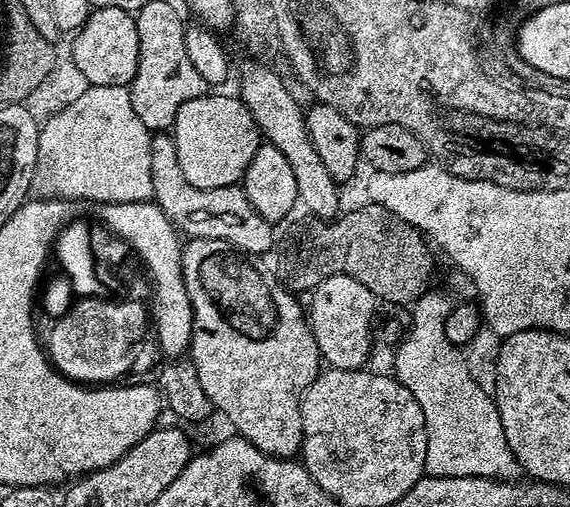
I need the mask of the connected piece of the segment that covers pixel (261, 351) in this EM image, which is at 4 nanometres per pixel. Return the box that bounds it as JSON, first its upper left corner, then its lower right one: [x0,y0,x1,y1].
[183,237,321,459]

